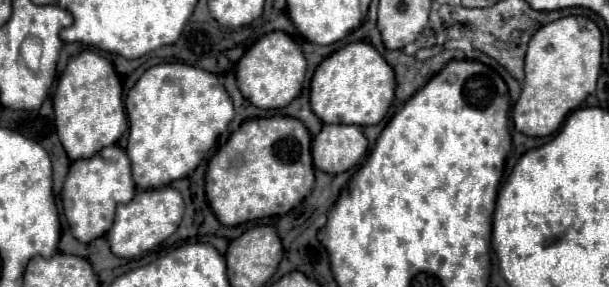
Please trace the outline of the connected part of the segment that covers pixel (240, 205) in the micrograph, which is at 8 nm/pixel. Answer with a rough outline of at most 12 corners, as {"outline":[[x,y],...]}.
{"outline":[[249,119],[209,161],[219,223],[289,213],[311,193],[299,119]]}

